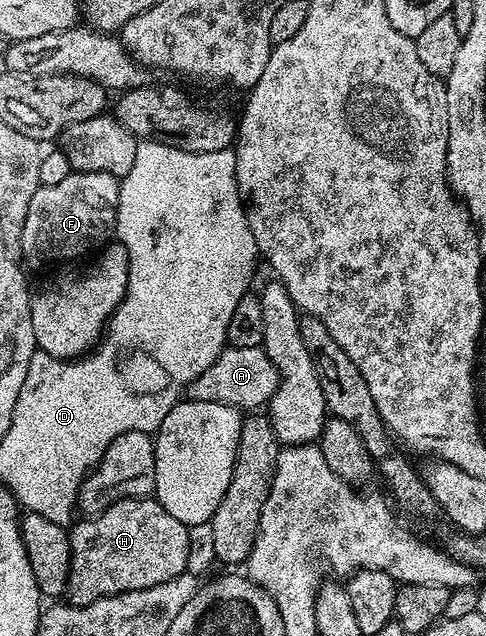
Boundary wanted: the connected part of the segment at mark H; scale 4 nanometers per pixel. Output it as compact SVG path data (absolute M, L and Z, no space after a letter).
M155 498L115 500L92 518L85 519L89 520L78 519L68 529L73 557L69 563L67 600L75 608L87 606L99 598L159 586L182 576L190 567L190 525L167 514Z

